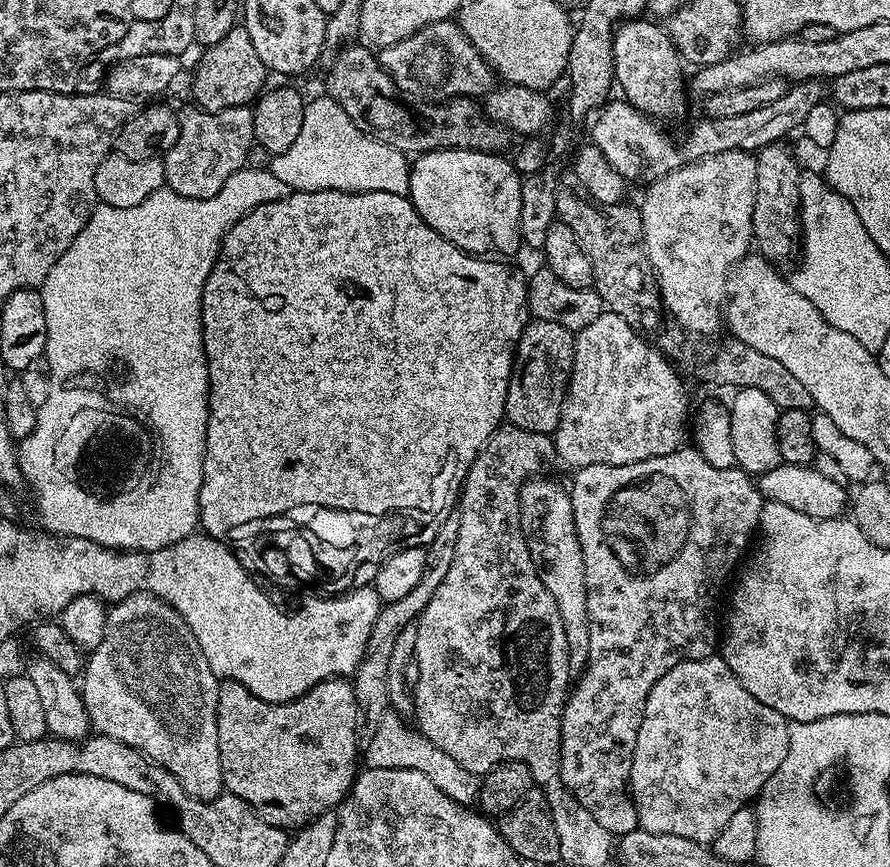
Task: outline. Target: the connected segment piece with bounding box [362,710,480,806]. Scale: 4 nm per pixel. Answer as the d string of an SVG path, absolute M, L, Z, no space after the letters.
M386 711L371 725L372 737L368 745L363 745L362 760L367 768L374 769L412 769L424 773L439 789L443 790L451 800L465 806L473 805L479 799L480 778L472 771L459 766L458 762L438 750L434 742L427 740L411 723L408 724L403 715L394 711Z

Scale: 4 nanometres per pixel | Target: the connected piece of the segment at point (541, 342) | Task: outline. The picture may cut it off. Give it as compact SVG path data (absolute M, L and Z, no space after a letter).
M529 319L518 338L516 357L512 363L512 377L508 383L506 406L504 407L507 423L518 426L522 430L555 433L556 428L560 425L564 396L568 393L568 383L574 366L575 341L575 335L570 330L566 330L566 326L557 326L554 322Z

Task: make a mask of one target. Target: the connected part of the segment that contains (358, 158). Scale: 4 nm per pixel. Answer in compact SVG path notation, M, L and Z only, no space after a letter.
M321 94L317 100L309 99L305 103L298 138L294 138L290 150L273 156L270 170L274 178L286 182L294 192L324 192L329 188L335 192L385 192L407 196L409 167L410 160L405 153L358 130L338 102Z

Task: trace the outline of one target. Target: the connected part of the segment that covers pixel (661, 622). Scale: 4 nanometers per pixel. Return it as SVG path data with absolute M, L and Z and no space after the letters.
M681 446L677 452L671 452L665 456L658 458L646 458L642 462L634 462L633 464L595 464L594 466L586 466L585 468L575 469L576 476L570 483L570 495L572 497L572 509L574 510L574 522L578 530L578 542L582 546L582 558L586 562L586 586L588 587L588 617L590 618L590 658L586 662L584 671L580 673L575 681L574 687L569 691L568 698L564 702L564 717L560 723L560 774L559 783L563 787L572 792L574 798L578 800L598 820L599 825L604 826L606 830L612 833L613 837L619 838L630 834L630 830L638 827L640 819L636 813L636 807L632 801L632 793L628 783L628 775L630 774L630 766L632 765L632 755L634 754L634 742L638 742L638 726L642 726L642 714L646 710L646 698L650 694L650 690L654 686L654 682L658 682L658 678L662 678L662 674L670 671L673 664L680 664L684 660L704 660L706 657L713 655L718 648L718 636L716 640L716 599L720 596L720 583L733 575L732 567L736 563L741 563L740 555L744 552L744 547L748 543L751 545L754 540L754 533L760 527L760 515L762 514L762 506L764 505L764 495L761 494L757 481L753 479L749 473L746 473L738 467L719 468L718 466L710 466L710 462L706 462L706 458L702 458L702 454L696 452L695 447Z

